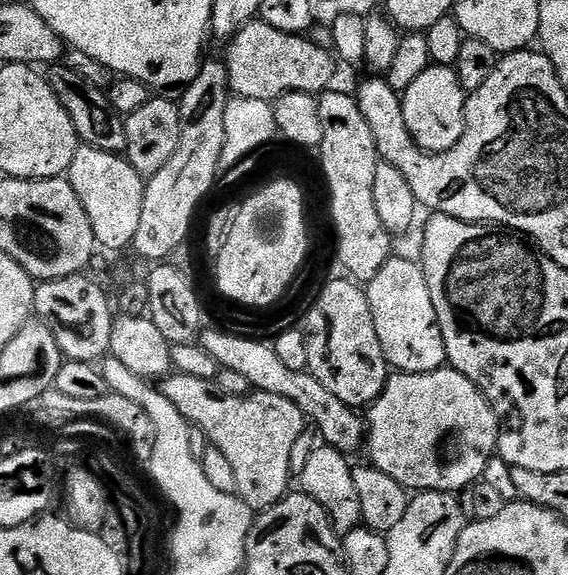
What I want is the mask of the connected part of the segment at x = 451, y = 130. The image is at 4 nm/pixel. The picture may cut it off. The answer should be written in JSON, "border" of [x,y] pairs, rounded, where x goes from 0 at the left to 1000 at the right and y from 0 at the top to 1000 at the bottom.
{"border":[[[754,115],[706,163],[710,214],[724,233],[724,245],[739,263],[755,268],[783,264],[798,257],[805,243],[812,243],[812,230],[819,223],[820,186],[822,163],[812,153],[794,115]]]}

